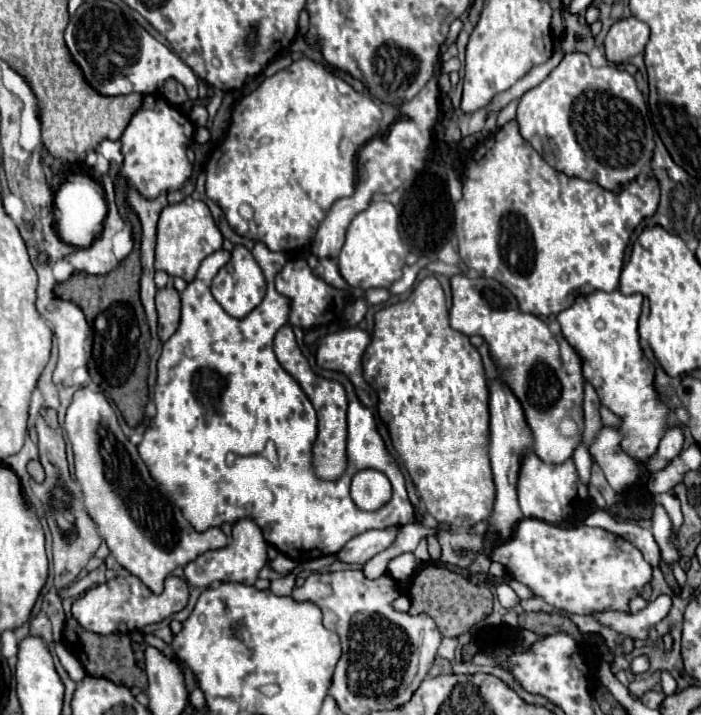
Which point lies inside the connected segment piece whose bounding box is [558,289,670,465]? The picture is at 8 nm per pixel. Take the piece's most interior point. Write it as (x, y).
(602, 327)

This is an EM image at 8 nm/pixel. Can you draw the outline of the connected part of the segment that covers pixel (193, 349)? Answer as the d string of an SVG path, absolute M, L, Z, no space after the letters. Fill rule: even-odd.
M256 243L252 249L254 259L258 261L264 277L266 277L266 295L262 303L244 319L234 319L230 317L218 301L210 295L210 283L222 263L230 259L230 253L220 249L212 255L208 255L194 279L184 291L182 291L182 319L180 327L176 333L164 343L162 355L158 359L158 381L154 389L154 403L156 403L156 417L150 421L142 443L138 445L140 457L146 463L152 479L160 485L166 487L166 493L172 497L176 507L182 511L182 515L190 521L190 525L202 533L210 527L222 527L224 523L238 523L240 519L252 519L260 529L266 539L266 543L274 545L282 555L290 557L296 563L306 563L324 555L334 555L338 553L352 537L368 531L368 529L386 529L386 527L400 527L406 523L414 523L414 509L410 505L406 487L404 487L404 477L392 459L392 455L386 451L382 437L378 435L374 415L368 407L362 407L362 403L356 397L356 391L352 383L348 381L346 375L336 373L336 371L326 371L318 369L314 365L314 357L302 343L302 329L294 327L296 341L302 349L302 353L308 357L312 371L316 375L328 375L330 379L338 381L344 385L346 395L348 395L348 439L346 439L346 455L348 455L348 467L344 471L344 477L338 477L336 481L324 481L318 479L312 467L312 443L316 441L318 435L318 421L316 421L316 411L312 403L308 401L304 389L298 385L298 381L282 369L278 363L272 343L274 335L280 327L288 323L288 313L290 313L290 301L274 289L274 279L276 273L286 265L286 255L284 253L274 253L270 251L264 243ZM266 441L274 441L278 459L280 459L280 471L282 471L282 483L278 483L278 469L272 467L270 461L264 457L256 455L264 449ZM234 451L236 455L248 455L248 457L238 457L236 463L226 467L226 455ZM362 469L376 469L382 471L390 483L392 483L392 501L388 501L382 509L368 513L368 511L358 511L358 507L350 499L350 479L362 471ZM226 471L230 471L230 479L238 483L238 487L250 487L250 489L232 489L234 485L226 485L226 477L222 477Z

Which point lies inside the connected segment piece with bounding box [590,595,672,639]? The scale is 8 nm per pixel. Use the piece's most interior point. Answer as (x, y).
(634, 625)

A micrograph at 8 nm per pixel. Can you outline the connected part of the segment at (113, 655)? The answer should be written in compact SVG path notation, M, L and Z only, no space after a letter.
M74 619L66 621L64 633L62 633L62 641L66 645L66 649L78 657L78 661L82 663L82 667L86 669L88 675L92 677L104 677L116 685L124 685L128 689L146 689L146 673L142 669L136 667L134 661L134 653L132 653L132 643L130 643L130 635L124 633L114 633L114 635L96 635L90 633L86 629L82 629Z

